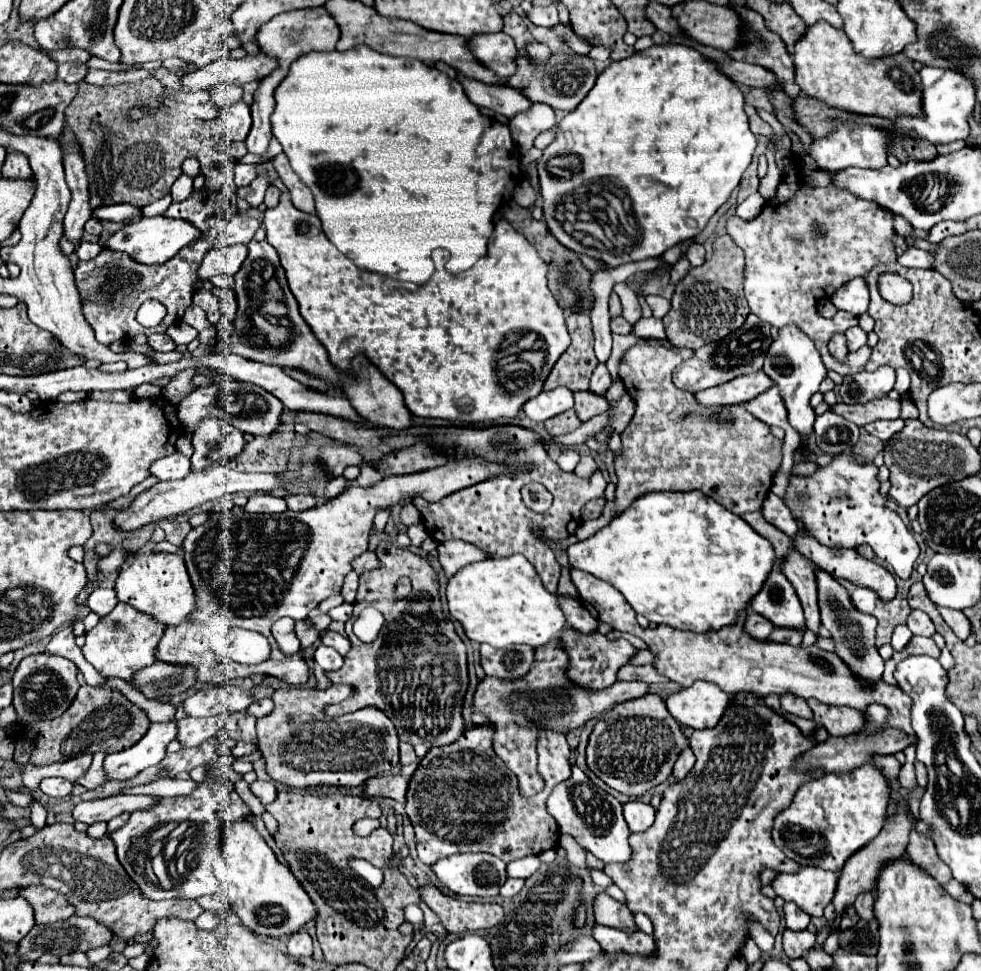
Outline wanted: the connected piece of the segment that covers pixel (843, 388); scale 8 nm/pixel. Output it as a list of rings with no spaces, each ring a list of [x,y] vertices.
[[[881,366],[873,372],[859,372],[843,376],[839,386],[839,396],[845,404],[865,404],[873,398],[883,398],[895,384],[895,370]]]

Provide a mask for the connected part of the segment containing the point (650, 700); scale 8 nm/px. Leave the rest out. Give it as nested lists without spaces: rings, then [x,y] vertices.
[[[645,694],[617,704],[597,720],[587,744],[587,766],[613,790],[627,796],[641,796],[667,780],[685,746],[689,746],[689,740],[665,710],[665,702],[657,694]]]

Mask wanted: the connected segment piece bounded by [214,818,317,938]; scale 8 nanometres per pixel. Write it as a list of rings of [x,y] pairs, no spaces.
[[[249,818],[227,826],[223,848],[225,848],[227,866],[224,858],[222,860],[219,858],[214,869],[219,870],[219,878],[223,872],[223,875],[227,874],[229,884],[233,886],[231,904],[229,904],[231,912],[235,912],[251,932],[269,938],[291,936],[317,918],[317,908],[307,896],[307,892],[299,886],[291,870],[277,862],[273,850],[259,836],[259,832],[255,830]]]

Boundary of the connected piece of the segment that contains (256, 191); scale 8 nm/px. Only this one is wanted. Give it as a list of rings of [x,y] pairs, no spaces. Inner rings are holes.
[[[259,174],[257,182],[251,182],[251,184],[245,186],[245,188],[237,188],[237,196],[239,196],[239,198],[245,198],[251,206],[259,206],[264,200],[267,186],[269,186],[269,184],[267,184],[265,174]]]

